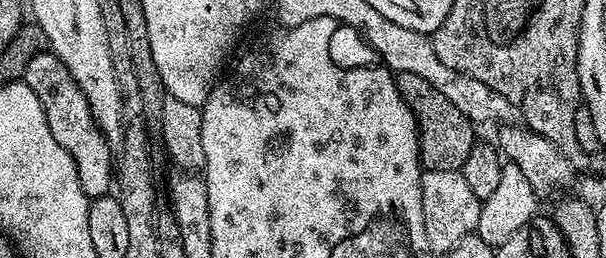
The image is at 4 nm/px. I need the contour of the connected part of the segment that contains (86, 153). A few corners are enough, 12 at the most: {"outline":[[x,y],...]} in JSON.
{"outline":[[54,53],[22,81],[44,105],[89,200],[114,186],[114,147]]}

